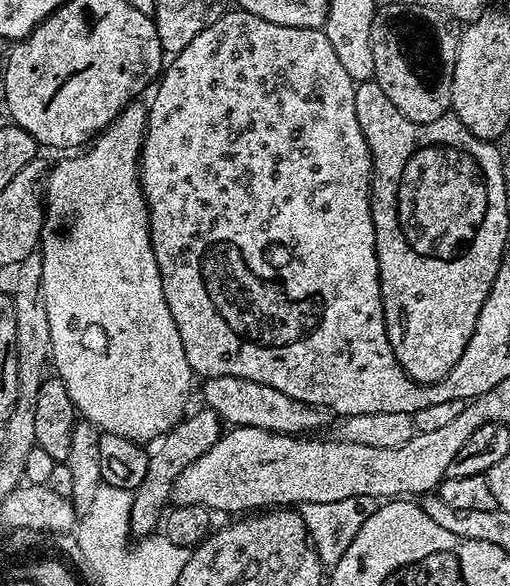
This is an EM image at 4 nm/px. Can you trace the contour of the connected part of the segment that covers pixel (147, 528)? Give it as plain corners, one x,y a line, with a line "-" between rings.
200,407
197,413
189,412
181,417
179,423
169,433
155,437
147,446
148,462
146,479
133,492
133,507
130,509
129,530
136,539
146,538
157,532
162,518
174,497
176,480
194,459
200,459
218,443
222,436
222,422
212,409

